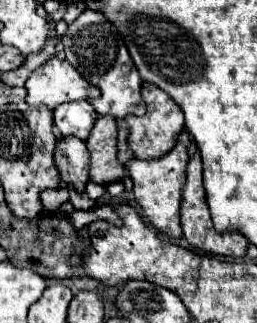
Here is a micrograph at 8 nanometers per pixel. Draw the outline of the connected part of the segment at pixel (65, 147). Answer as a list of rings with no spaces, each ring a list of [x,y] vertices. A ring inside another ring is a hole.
[[[65,136],[63,140],[59,140],[57,146],[57,166],[61,172],[61,178],[75,188],[75,192],[85,192],[85,184],[87,184],[87,162],[89,162],[89,154],[85,148],[85,142],[73,138],[73,136]]]

